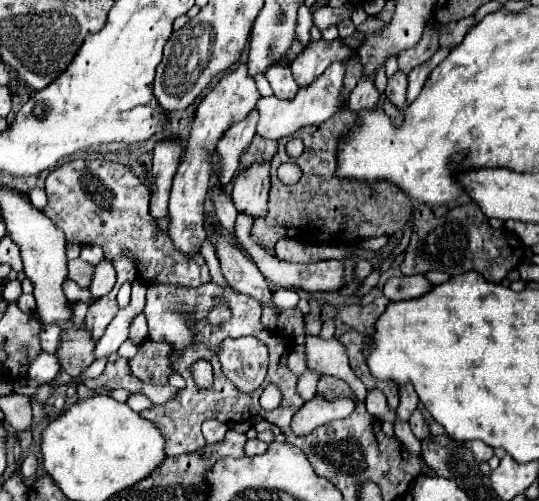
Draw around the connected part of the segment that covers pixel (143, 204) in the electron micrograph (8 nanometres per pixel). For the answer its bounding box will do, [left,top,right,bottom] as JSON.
[44,160,210,286]

